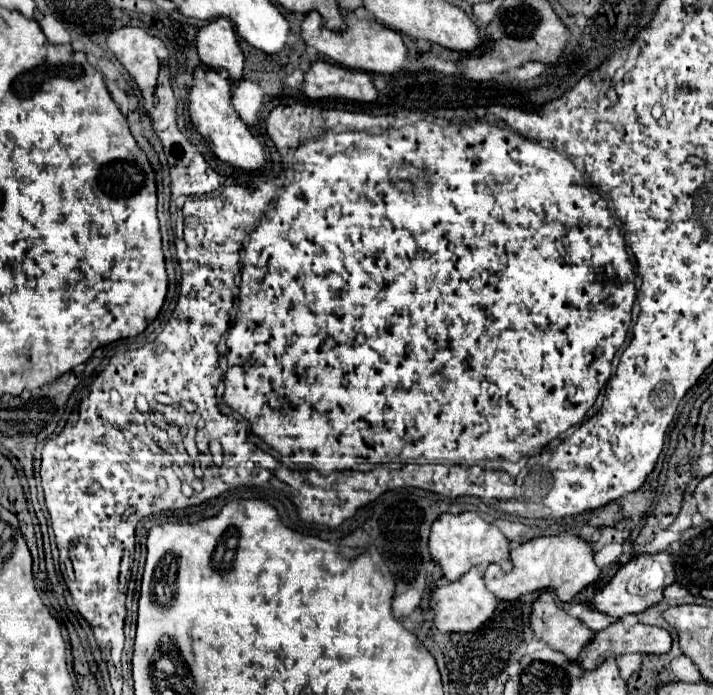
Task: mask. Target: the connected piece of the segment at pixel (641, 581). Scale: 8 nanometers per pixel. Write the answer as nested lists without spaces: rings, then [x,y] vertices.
[[[657,552],[657,554],[643,554],[633,558],[631,562],[623,564],[615,578],[591,600],[591,604],[611,616],[611,618],[623,618],[627,614],[639,614],[647,608],[655,606],[663,600],[663,590],[675,582],[675,564],[669,552]]]

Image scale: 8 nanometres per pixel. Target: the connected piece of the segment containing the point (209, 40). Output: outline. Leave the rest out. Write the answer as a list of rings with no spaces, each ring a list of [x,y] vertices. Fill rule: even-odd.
[[[217,18],[197,32],[197,52],[205,66],[225,68],[233,84],[243,78],[245,56],[239,48],[231,20]]]

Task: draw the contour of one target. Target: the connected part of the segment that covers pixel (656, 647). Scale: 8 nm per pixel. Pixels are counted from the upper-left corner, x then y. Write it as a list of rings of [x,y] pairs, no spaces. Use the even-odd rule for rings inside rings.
[[[617,620],[609,628],[595,632],[593,640],[581,652],[583,654],[581,666],[593,670],[607,656],[619,656],[627,652],[663,654],[671,650],[671,642],[673,638],[665,628],[637,622],[625,630],[623,624]]]

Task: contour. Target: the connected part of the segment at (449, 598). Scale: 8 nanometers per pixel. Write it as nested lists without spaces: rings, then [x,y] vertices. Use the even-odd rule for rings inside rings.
[[[473,566],[459,580],[443,584],[433,592],[431,596],[431,608],[435,612],[433,622],[441,632],[473,632],[493,616],[497,608],[497,596],[493,596],[493,592],[487,590],[483,576],[485,566]]]

